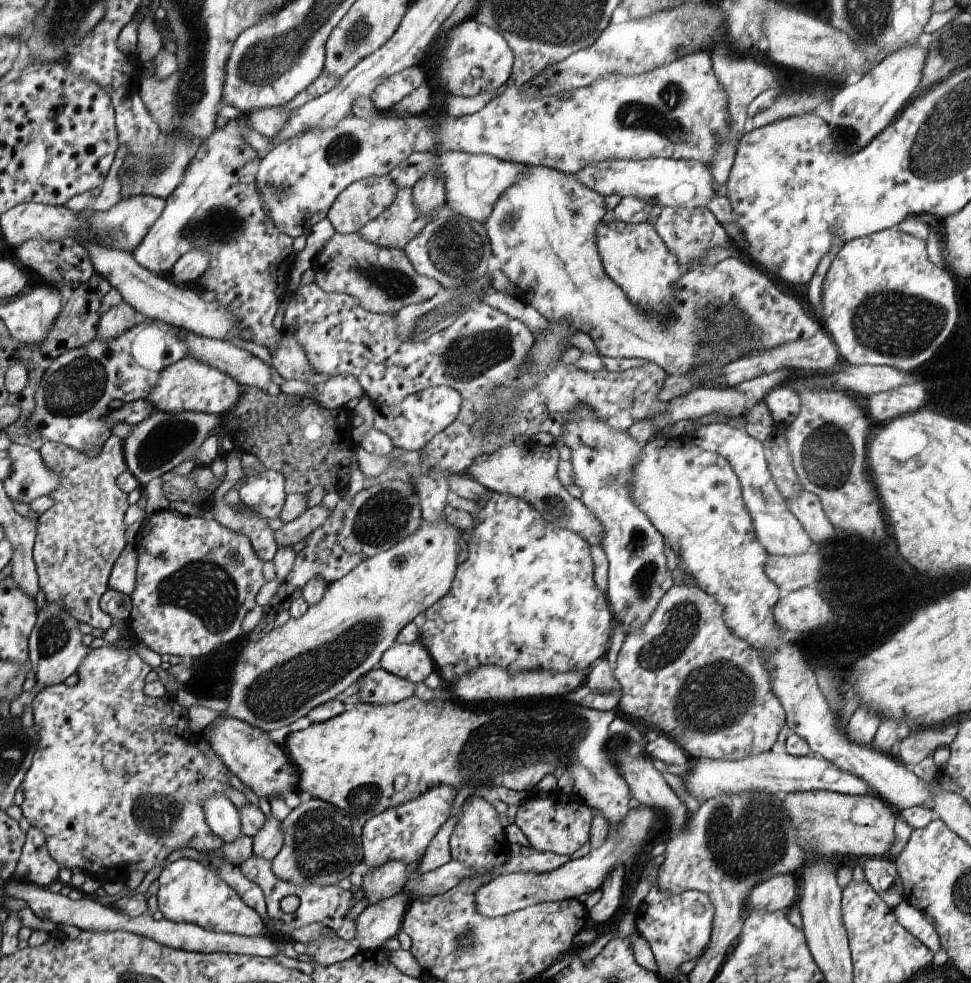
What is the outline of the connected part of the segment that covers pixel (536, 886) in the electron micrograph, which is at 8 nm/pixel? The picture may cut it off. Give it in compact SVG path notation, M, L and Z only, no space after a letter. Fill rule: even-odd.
M640 806L638 810L630 810L628 816L623 822L614 830L612 833L607 835L607 841L604 842L600 848L592 850L586 856L580 857L575 860L569 860L566 864L559 866L552 870L552 872L535 873L535 872L519 872L519 873L508 873L505 875L498 875L496 878L482 884L478 892L475 894L476 904L479 909L479 913L489 917L499 917L510 913L515 913L520 909L534 906L538 903L553 903L562 902L563 900L577 899L582 894L590 894L595 890L600 889L606 878L618 868L620 865L628 866L629 856L634 853L636 856L639 852L635 851L638 846L643 846L646 835L650 826L654 822L654 812L648 807Z

